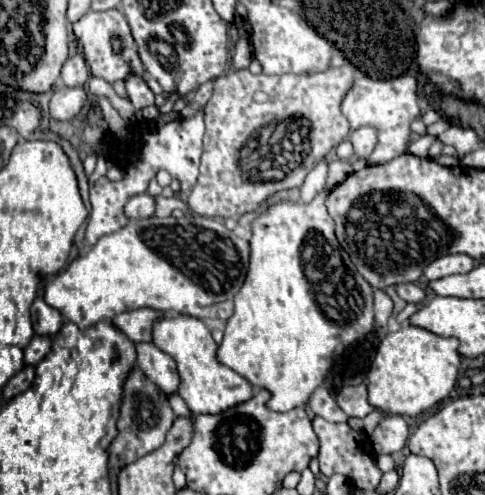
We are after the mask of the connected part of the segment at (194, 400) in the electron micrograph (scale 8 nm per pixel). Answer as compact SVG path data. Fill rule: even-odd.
M186 314L160 316L152 328L152 342L176 360L180 374L178 394L186 400L192 414L218 414L252 396L250 382L216 360L218 344L202 320Z

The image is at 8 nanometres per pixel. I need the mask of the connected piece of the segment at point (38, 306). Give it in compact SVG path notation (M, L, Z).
M36 298L30 312L32 312L32 324L34 324L36 334L54 336L56 332L60 332L62 324L64 324L62 314L56 312L56 308L44 304L44 298Z

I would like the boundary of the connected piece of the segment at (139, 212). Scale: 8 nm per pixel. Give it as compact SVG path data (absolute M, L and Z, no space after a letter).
M140 194L140 196L134 196L128 204L126 204L126 216L130 216L132 220L138 220L138 218L148 218L156 212L156 200L150 196L150 194Z

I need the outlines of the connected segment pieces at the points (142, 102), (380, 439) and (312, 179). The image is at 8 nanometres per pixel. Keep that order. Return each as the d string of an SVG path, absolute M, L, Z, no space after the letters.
M142 76L126 78L126 90L128 90L128 98L130 98L130 102L134 104L136 110L154 104L154 94L150 92L150 88L146 86Z
M386 416L372 432L372 448L376 454L400 452L408 438L408 424L402 416Z
M324 160L312 172L308 172L304 184L300 186L300 202L302 204L312 202L316 194L326 190L326 174L328 174L328 166Z

